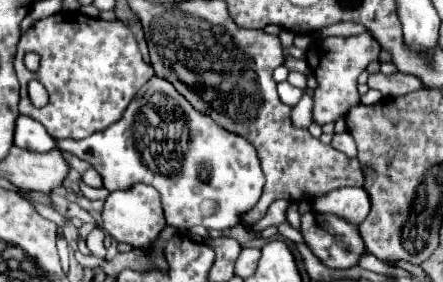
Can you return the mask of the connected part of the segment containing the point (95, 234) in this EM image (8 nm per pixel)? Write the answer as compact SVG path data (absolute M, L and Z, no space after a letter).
M95 228L95 230L87 236L87 248L89 248L89 252L91 252L93 256L97 256L97 258L105 258L103 238L105 238L105 234L103 234L101 228Z

